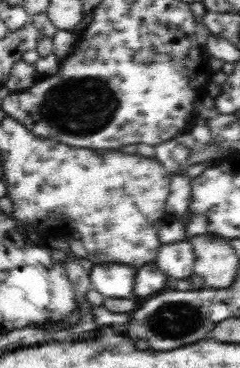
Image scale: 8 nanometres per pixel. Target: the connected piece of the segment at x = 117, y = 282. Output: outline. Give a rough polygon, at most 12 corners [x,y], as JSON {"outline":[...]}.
{"outline":[[93,265],[91,283],[103,297],[137,301],[139,267]]}

